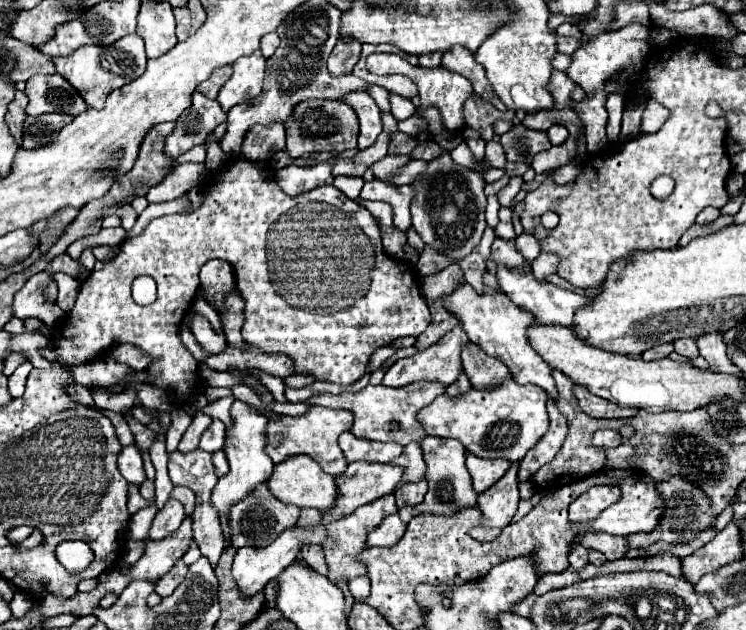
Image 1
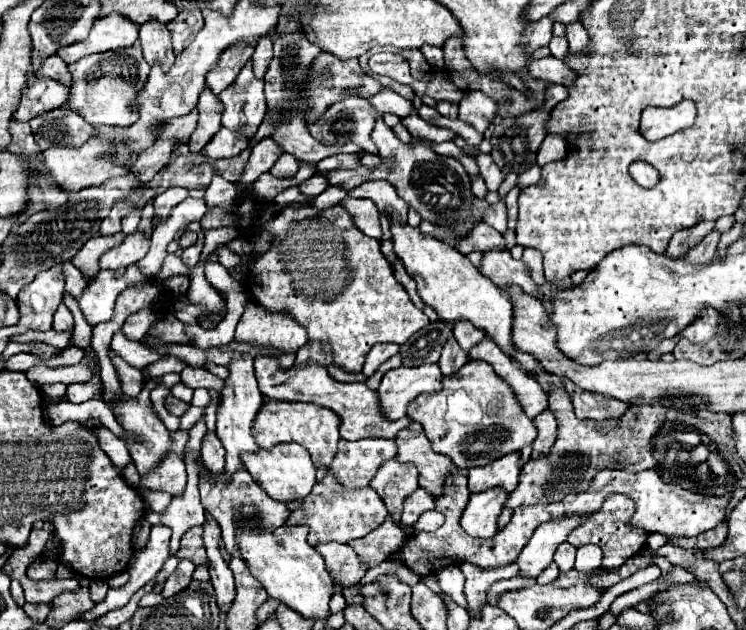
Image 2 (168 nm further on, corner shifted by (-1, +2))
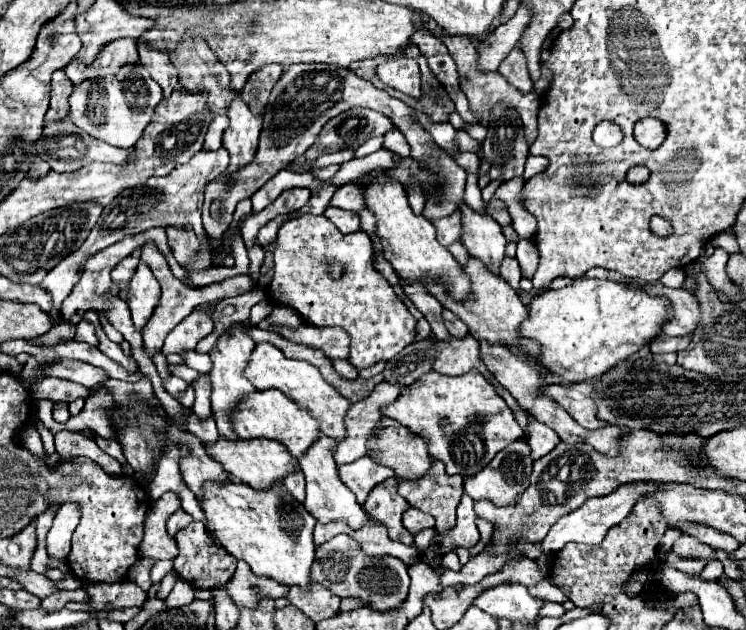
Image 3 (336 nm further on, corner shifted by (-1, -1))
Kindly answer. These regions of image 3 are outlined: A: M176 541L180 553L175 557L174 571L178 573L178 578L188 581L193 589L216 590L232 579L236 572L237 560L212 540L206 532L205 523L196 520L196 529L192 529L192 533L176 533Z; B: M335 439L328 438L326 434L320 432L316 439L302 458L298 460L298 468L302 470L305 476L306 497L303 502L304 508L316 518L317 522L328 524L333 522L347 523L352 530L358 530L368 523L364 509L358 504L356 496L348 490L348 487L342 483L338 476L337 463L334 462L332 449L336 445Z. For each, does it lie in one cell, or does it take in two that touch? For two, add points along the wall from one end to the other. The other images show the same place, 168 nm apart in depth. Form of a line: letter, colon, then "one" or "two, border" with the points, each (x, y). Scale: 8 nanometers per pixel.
A: one
B: one

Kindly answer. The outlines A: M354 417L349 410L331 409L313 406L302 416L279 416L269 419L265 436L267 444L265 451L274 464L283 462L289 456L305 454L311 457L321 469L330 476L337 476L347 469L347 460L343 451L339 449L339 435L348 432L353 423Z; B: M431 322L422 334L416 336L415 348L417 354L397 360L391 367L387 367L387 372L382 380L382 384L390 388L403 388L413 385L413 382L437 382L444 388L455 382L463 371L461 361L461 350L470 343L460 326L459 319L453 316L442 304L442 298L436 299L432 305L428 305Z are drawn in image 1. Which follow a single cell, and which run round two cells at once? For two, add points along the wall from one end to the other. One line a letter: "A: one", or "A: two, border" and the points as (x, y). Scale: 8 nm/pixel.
A: one
B: two, border (459, 325), (438, 342), (418, 351)

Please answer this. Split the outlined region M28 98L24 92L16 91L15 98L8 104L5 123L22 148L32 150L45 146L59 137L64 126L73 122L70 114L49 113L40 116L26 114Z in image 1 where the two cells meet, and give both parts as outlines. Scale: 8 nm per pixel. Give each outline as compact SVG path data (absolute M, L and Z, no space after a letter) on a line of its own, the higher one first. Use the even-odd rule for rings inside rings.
M16 91L15 98L8 104L7 115L5 116L5 123L16 140L16 144L22 147L24 123L28 116L26 114L28 98L24 92Z
M62 113L28 115L24 123L22 148L32 150L56 140L62 128L71 124L73 120L74 117L70 114Z

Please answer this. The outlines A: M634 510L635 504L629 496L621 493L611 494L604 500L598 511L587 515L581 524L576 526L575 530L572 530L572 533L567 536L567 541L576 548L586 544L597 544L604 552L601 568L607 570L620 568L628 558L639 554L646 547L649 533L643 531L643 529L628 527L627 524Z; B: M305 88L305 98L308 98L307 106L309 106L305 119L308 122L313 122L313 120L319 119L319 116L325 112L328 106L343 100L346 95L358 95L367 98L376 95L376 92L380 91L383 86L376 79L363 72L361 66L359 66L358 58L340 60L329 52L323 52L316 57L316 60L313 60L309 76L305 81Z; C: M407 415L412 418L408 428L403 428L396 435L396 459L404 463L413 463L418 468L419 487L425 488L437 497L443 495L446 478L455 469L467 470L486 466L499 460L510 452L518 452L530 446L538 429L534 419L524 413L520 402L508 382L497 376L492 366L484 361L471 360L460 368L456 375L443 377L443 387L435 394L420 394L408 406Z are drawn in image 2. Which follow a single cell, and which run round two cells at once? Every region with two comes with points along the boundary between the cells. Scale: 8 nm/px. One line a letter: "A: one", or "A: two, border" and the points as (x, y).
A: one
B: one
C: two, border (412, 421), (417, 421), (421, 425), (431, 447), (435, 451), (444, 453), (457, 468)

